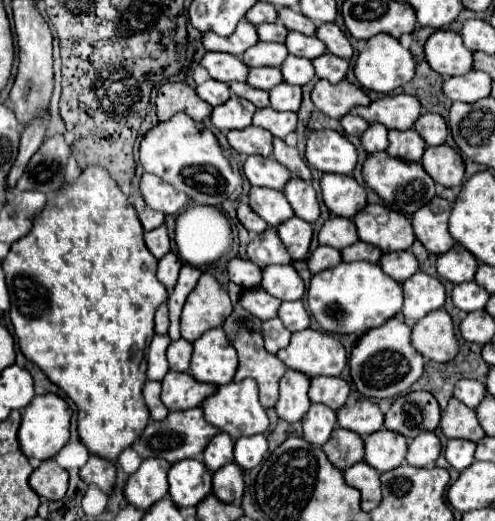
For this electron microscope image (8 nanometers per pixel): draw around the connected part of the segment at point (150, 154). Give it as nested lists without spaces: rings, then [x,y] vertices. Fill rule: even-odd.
[[[177,113],[169,121],[157,123],[149,129],[139,143],[139,159],[147,173],[161,177],[201,205],[219,207],[241,185],[241,175],[233,173],[217,137],[203,123],[193,121],[185,113]]]

